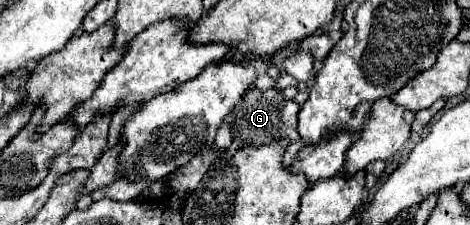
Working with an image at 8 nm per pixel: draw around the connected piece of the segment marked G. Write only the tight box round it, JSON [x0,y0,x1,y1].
[230,87,302,167]

